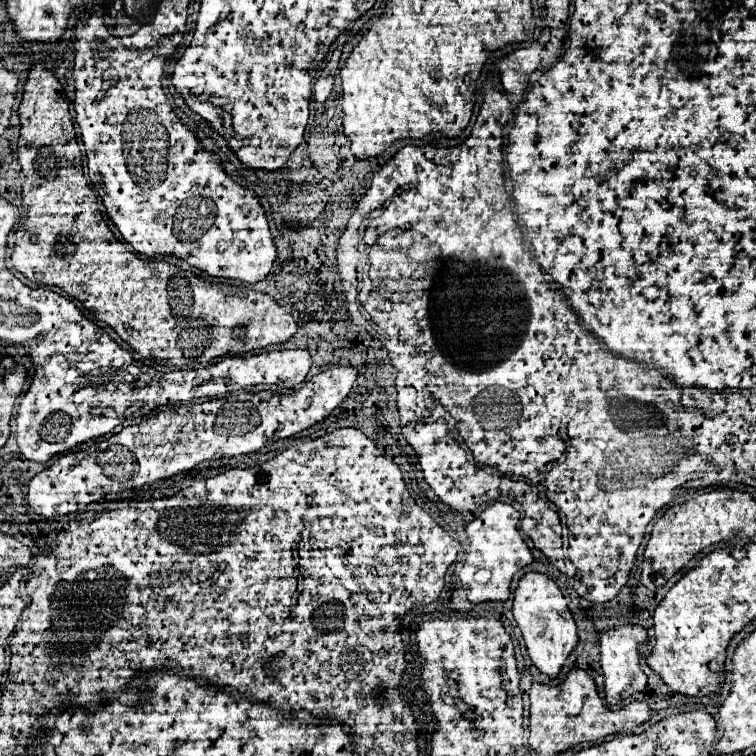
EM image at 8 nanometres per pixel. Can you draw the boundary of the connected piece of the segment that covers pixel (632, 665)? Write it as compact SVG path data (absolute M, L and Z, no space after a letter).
M626 622L612 630L600 632L600 640L598 640L600 668L604 674L604 692L606 692L608 704L618 704L622 698L628 698L636 692L646 690L646 674L640 670L640 662L638 662L640 644L644 644L646 640L648 640L646 628L632 624L632 622Z

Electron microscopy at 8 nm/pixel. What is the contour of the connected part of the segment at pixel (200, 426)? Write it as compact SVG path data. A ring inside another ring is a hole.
M334 366L330 370L316 374L312 380L306 382L306 386L302 386L300 390L296 390L292 394L278 394L278 392L270 392L270 390L262 390L262 392L244 392L242 390L234 396L220 398L220 400L208 400L208 402L194 404L194 406L180 404L180 406L166 408L166 410L158 412L156 416L140 422L140 428L136 428L136 426L122 428L120 432L108 436L106 440L98 442L92 448L60 456L52 466L48 466L46 470L42 470L40 474L36 474L30 480L28 496L26 496L28 504L40 516L56 518L56 516L84 510L90 502L100 502L106 494L140 488L144 484L156 482L158 478L170 478L174 474L188 472L190 468L194 468L196 464L200 464L204 460L212 460L212 458L220 460L226 456L232 458L232 456L256 452L270 440L290 438L290 436L314 426L316 422L322 422L348 396L350 388L356 382L356 376L358 376L358 368L354 368L354 366Z

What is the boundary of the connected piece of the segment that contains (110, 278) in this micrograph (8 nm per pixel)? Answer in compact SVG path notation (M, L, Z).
M34 66L28 74L28 80L24 84L24 94L22 94L22 102L18 106L18 118L20 118L20 138L18 138L18 164L20 164L20 172L22 172L22 196L20 196L20 204L16 204L18 208L22 208L22 224L18 226L16 232L16 242L14 242L14 250L12 250L12 266L24 274L30 282L34 284L52 284L62 288L68 296L76 298L90 314L92 318L96 318L98 322L104 322L106 326L110 326L124 342L128 342L132 346L132 350L140 352L142 358L150 358L162 364L168 364L170 368L200 368L204 364L208 364L210 360L218 358L218 356L226 356L226 354L242 354L242 352L250 352L250 350L260 350L272 344L280 344L286 342L288 338L292 338L298 330L298 324L294 322L292 314L288 314L278 302L274 302L268 294L260 294L254 292L250 286L230 286L230 284L220 284L220 282L212 282L204 276L196 276L192 270L184 270L180 266L172 266L166 260L142 260L138 258L134 252L128 252L126 246L122 242L118 242L112 234L112 230L108 228L102 212L100 212L100 204L98 198L94 196L94 192L88 186L88 180L84 176L84 168L82 165L82 154L76 142L76 132L72 126L72 118L68 112L68 100L66 94L62 90L62 84L58 82L58 78L42 66Z

